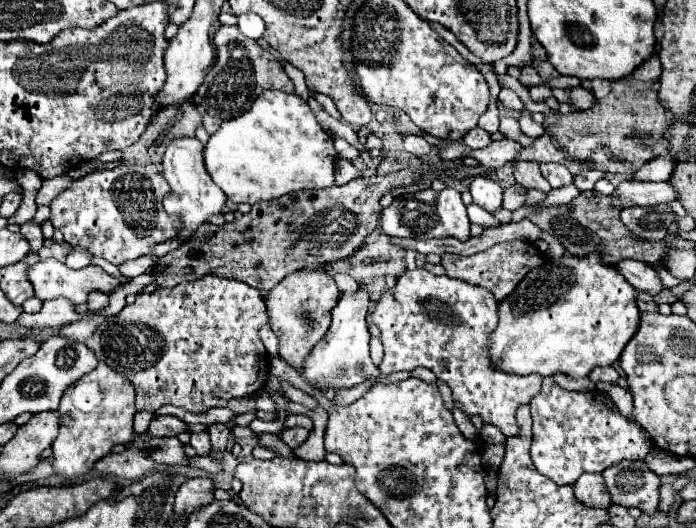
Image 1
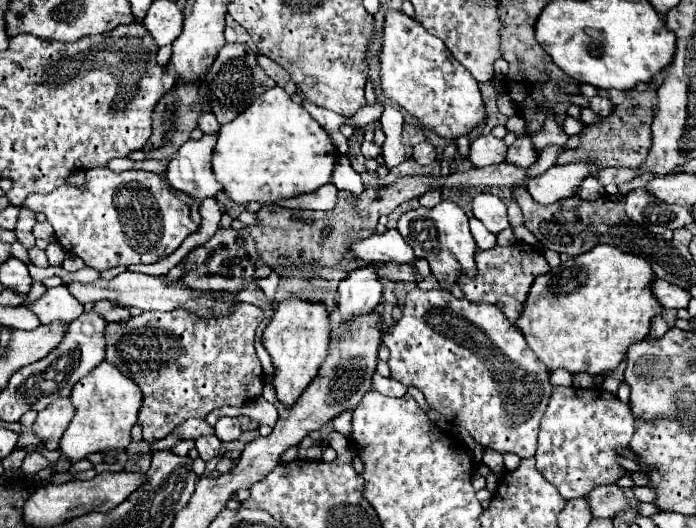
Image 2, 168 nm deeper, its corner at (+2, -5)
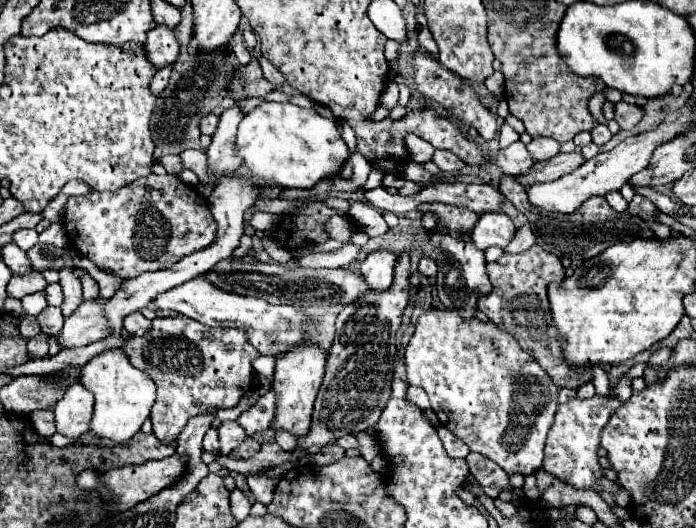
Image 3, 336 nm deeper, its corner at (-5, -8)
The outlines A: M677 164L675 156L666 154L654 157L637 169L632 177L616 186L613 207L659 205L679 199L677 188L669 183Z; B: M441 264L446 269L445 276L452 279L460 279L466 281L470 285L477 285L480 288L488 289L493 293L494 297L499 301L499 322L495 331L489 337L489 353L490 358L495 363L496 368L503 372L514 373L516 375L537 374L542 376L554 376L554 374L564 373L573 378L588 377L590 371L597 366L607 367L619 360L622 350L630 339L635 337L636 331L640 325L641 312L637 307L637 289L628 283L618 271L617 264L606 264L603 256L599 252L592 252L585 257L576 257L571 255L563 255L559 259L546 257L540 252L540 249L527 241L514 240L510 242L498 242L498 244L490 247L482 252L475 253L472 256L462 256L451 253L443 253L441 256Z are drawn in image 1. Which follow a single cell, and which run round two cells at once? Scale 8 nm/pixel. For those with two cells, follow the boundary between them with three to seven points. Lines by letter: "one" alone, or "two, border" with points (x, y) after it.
A: two, border (631, 177), (635, 180), (668, 181)
B: two, border (546, 257), (541, 265), (534, 267), (499, 302)

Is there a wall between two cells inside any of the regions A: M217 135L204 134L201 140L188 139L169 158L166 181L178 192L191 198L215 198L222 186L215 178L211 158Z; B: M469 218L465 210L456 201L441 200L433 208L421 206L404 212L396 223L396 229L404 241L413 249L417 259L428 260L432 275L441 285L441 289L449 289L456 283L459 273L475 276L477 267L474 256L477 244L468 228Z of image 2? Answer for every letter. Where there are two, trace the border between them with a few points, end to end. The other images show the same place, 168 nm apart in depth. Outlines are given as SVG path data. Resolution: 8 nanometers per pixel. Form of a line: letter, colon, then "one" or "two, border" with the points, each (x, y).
A: one
B: one

